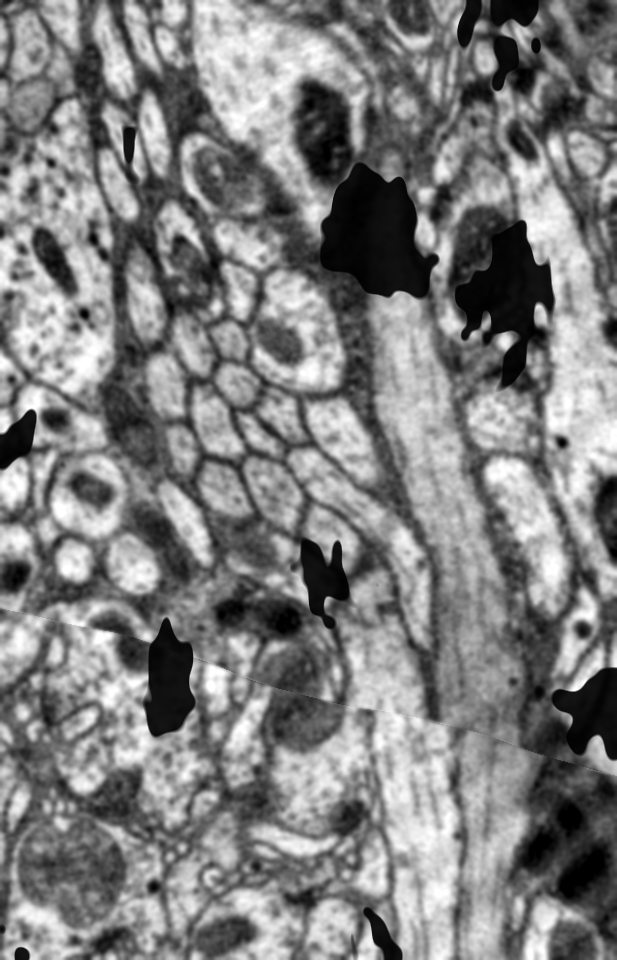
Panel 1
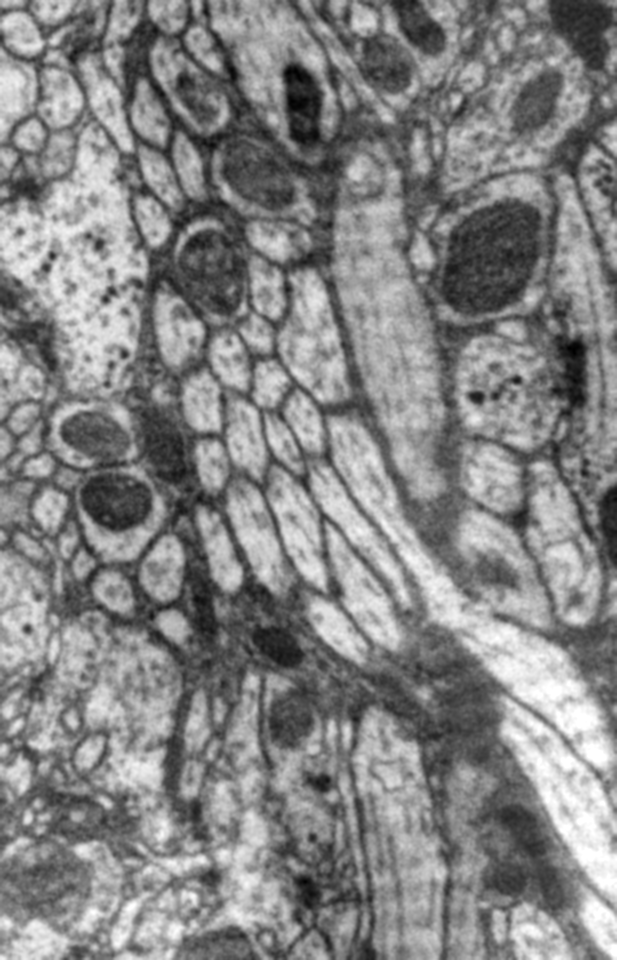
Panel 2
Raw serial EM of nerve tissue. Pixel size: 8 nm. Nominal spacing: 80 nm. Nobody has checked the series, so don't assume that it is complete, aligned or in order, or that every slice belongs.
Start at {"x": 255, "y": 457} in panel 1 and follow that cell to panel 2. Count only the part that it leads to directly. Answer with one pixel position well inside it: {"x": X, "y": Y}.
{"x": 298, "y": 523}

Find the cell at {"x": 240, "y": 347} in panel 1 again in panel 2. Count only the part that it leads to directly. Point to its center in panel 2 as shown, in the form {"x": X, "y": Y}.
{"x": 260, "y": 337}

